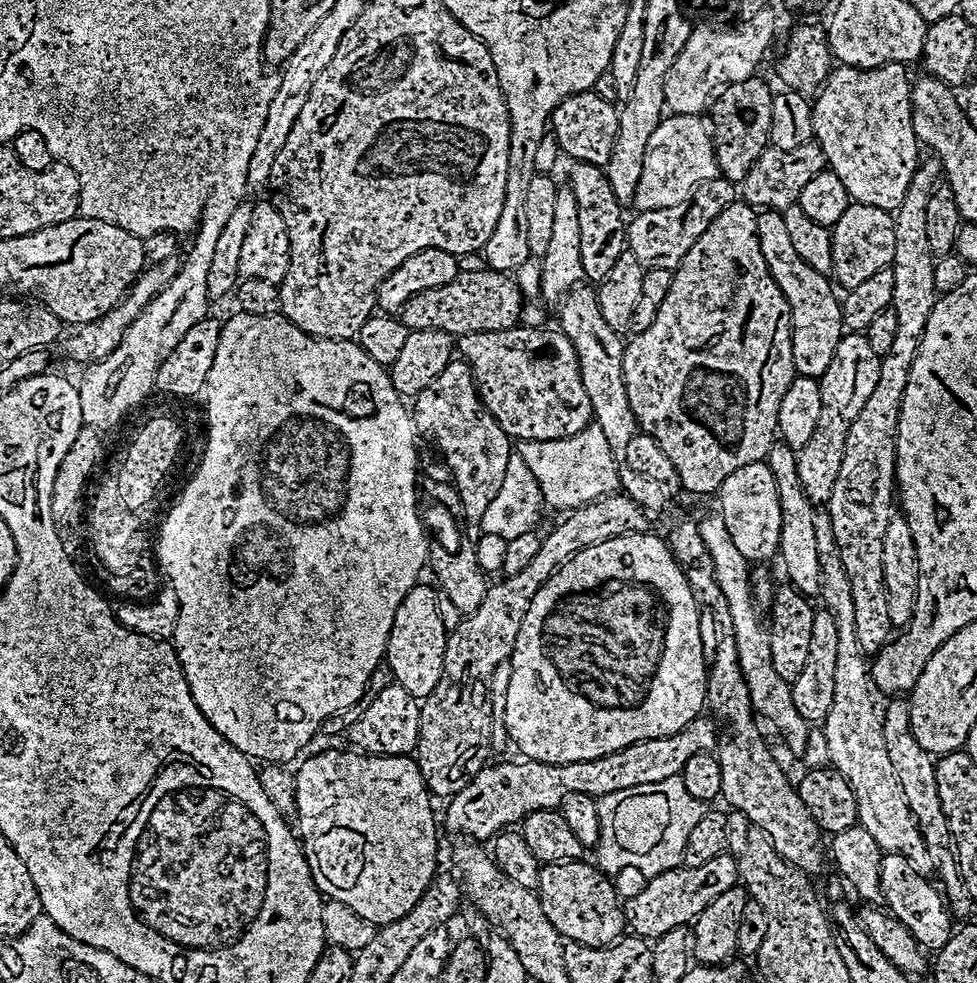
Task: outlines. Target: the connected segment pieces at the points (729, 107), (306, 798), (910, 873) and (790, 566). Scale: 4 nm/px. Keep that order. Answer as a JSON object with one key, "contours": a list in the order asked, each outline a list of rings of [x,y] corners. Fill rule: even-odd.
{"contours":[[[[757,74],[742,82],[726,85],[710,105],[710,131],[716,145],[716,167],[725,180],[743,182],[746,174],[750,174],[750,166],[758,162],[758,154],[769,147],[770,106],[774,88],[762,76]]],[[[328,748],[325,752],[318,753],[317,756],[305,755],[303,759],[299,761],[299,764],[301,763],[300,769],[295,769],[294,772],[296,778],[296,810],[294,816],[295,819],[300,819],[298,836],[302,841],[304,856],[308,860],[316,888],[327,897],[327,899],[346,902],[346,906],[350,906],[350,910],[362,914],[362,918],[366,918],[371,924],[379,926],[394,922],[398,918],[402,918],[402,914],[414,910],[414,904],[422,898],[426,886],[430,886],[432,877],[437,875],[436,824],[438,828],[438,816],[437,813],[436,816],[432,813],[433,797],[424,784],[420,767],[418,767],[415,759],[413,759],[411,755],[373,756],[363,750],[351,751],[352,752],[339,752],[336,748]]],[[[884,852],[880,857],[880,881],[887,911],[895,916],[898,922],[902,922],[902,926],[906,926],[910,934],[914,934],[921,949],[935,954],[942,946],[946,946],[946,942],[952,937],[954,917],[948,910],[941,889],[933,881],[932,885],[924,876],[927,875],[921,869],[915,868],[906,858],[902,858],[902,854]]],[[[776,442],[766,457],[766,463],[774,474],[778,498],[781,500],[781,538],[778,556],[779,559],[784,559],[784,572],[788,575],[787,583],[799,590],[803,596],[816,598],[819,597],[822,582],[822,566],[818,562],[818,550],[814,542],[816,512],[812,500],[802,486],[802,478],[798,476],[797,455],[797,449]]]]}

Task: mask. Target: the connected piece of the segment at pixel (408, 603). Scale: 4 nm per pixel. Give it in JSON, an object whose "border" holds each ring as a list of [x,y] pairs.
{"border":[[[418,582],[402,598],[390,626],[386,663],[392,671],[392,679],[401,684],[411,696],[423,698],[429,696],[438,686],[438,678],[444,665],[444,647],[448,641],[442,618],[438,618],[437,589],[431,583]]]}

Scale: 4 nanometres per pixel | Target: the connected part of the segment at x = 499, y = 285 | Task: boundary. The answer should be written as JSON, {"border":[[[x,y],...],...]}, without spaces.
{"border":[[[487,266],[469,273],[460,272],[450,282],[446,282],[446,286],[434,286],[434,290],[422,290],[422,294],[414,294],[414,298],[403,304],[398,313],[400,321],[413,332],[433,328],[449,332],[454,338],[462,337],[468,332],[493,332],[515,328],[521,323],[523,314],[524,296],[517,281],[509,273],[495,272]]]}

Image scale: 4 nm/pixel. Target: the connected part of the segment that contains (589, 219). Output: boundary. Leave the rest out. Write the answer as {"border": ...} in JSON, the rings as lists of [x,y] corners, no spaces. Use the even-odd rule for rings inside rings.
{"border":[[[575,163],[570,174],[568,187],[577,199],[579,254],[582,259],[583,277],[594,284],[599,284],[610,274],[610,270],[625,251],[627,229],[621,204],[614,197],[607,173],[598,166]]]}

